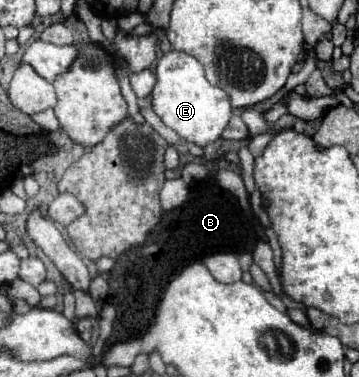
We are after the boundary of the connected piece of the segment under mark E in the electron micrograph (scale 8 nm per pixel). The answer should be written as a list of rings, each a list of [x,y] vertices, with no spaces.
[[[166,52],[156,66],[156,86],[152,90],[152,110],[162,118],[162,122],[172,128],[182,140],[206,146],[216,142],[224,128],[228,126],[228,120],[232,116],[232,104],[230,96],[210,84],[204,76],[204,66],[186,52]]]

